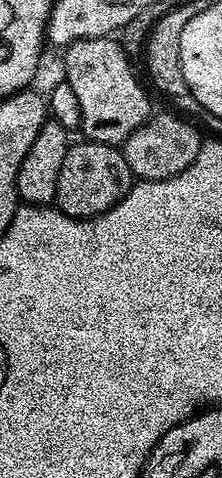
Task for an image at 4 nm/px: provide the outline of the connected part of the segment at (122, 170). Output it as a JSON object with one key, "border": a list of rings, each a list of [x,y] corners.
{"border":[[[89,140],[75,141],[70,147],[68,156],[64,156],[64,165],[60,167],[60,180],[58,181],[58,196],[56,199],[57,209],[63,210],[73,218],[95,218],[97,214],[103,214],[111,210],[128,193],[135,181],[135,176],[128,166],[128,161],[125,160],[118,146],[109,146],[103,142]]]}

